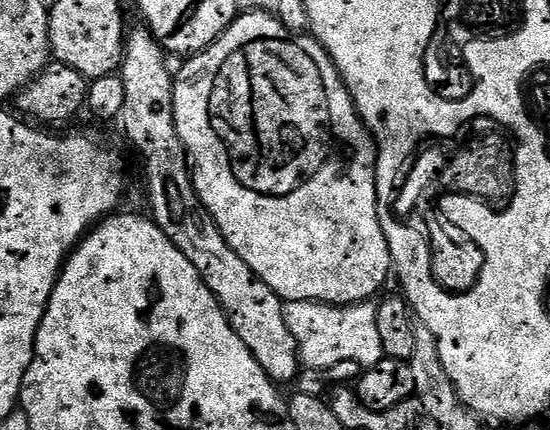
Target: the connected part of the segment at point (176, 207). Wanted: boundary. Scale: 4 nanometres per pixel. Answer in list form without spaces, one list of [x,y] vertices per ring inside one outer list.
[[[130,27],[125,37],[125,51],[121,57],[119,69],[122,84],[119,123],[121,122],[126,138],[141,151],[141,156],[145,159],[145,180],[149,183],[149,204],[153,207],[151,219],[161,227],[165,237],[191,262],[191,266],[195,266],[195,270],[201,275],[203,282],[229,317],[229,324],[235,330],[235,334],[239,334],[243,346],[251,350],[255,362],[259,362],[259,366],[269,375],[270,380],[284,386],[288,380],[296,378],[299,357],[295,338],[291,330],[287,330],[283,301],[234,252],[229,250],[229,245],[218,233],[216,224],[208,219],[206,213],[199,207],[199,201],[193,191],[191,161],[184,146],[181,145],[181,139],[177,136],[177,128],[173,125],[174,77],[171,72],[169,76],[169,68],[165,65],[167,56],[157,39],[153,37],[148,27],[140,27]]]

